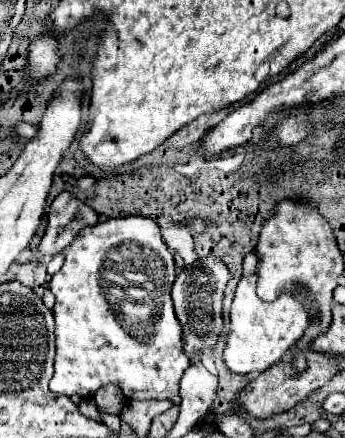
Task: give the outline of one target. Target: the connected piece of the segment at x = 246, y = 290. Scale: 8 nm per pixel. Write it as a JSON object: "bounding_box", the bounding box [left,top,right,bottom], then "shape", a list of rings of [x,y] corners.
{"bounding_box":[224,273,310,375],"shape":[[[256,273],[242,277],[230,309],[230,333],[224,351],[224,363],[230,371],[250,375],[252,371],[266,371],[270,365],[278,363],[304,335],[310,325],[310,315],[292,295],[280,295],[280,299],[266,303],[256,295]]]}

